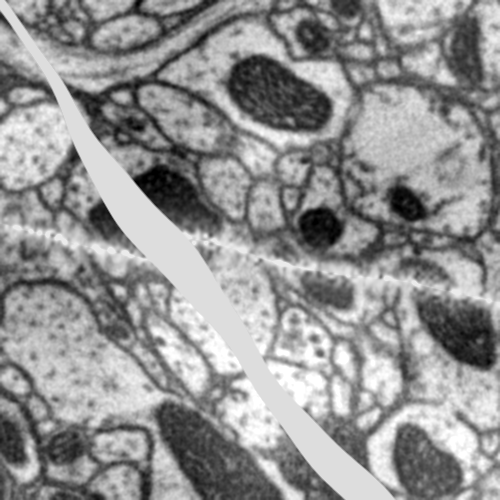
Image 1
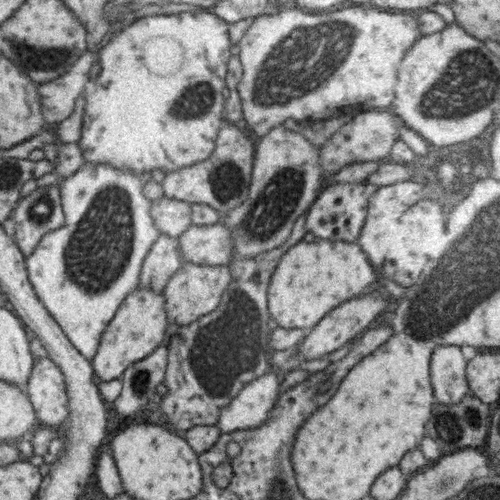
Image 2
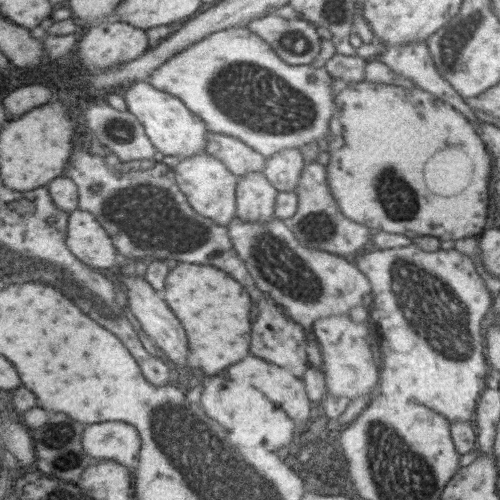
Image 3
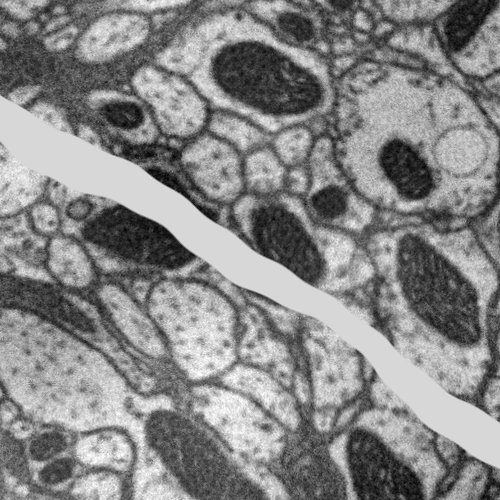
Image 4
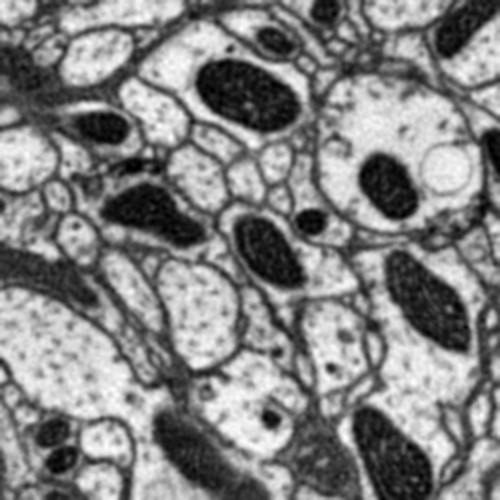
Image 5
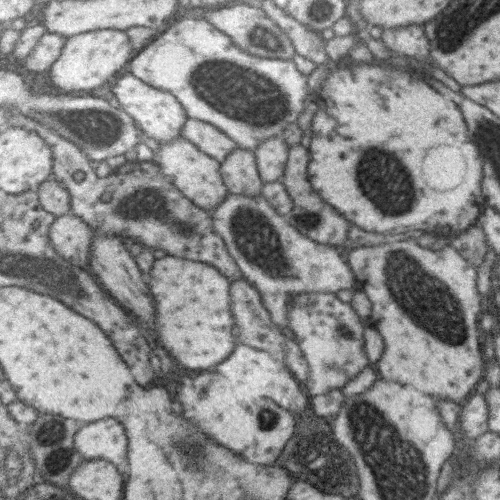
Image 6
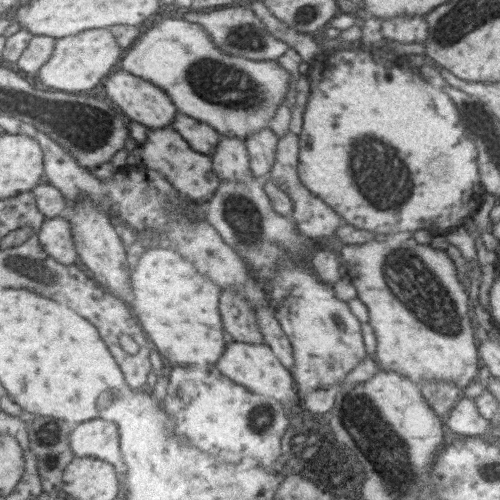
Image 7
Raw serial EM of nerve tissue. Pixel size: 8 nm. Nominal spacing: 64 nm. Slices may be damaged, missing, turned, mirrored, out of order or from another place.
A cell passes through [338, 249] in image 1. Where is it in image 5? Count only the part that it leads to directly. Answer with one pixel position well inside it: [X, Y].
[314, 217]

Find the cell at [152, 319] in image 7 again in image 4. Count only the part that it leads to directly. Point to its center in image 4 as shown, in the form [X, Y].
[201, 326]

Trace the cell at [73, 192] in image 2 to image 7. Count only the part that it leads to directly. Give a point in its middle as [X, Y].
[238, 96]

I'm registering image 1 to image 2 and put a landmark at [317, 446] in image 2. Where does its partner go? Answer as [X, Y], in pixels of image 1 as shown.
[52, 311]

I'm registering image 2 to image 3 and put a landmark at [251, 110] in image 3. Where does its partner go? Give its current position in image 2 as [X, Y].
[110, 257]

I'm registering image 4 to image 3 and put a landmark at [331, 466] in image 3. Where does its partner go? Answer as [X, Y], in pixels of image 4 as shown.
[320, 482]

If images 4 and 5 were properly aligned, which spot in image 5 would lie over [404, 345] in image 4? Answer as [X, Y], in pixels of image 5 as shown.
[396, 356]

